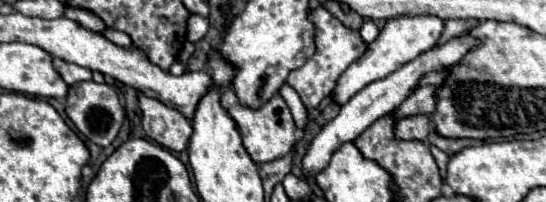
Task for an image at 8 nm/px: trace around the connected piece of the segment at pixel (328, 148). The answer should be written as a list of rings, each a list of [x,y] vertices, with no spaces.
[[[454,37],[454,39],[448,41],[446,45],[436,47],[436,49],[430,49],[430,51],[418,55],[414,61],[402,65],[398,71],[394,71],[394,73],[388,75],[386,79],[374,81],[374,83],[366,85],[362,91],[358,91],[348,103],[342,105],[340,113],[338,113],[328,125],[324,125],[322,131],[320,131],[320,133],[312,139],[312,143],[308,145],[306,155],[304,155],[304,159],[302,159],[302,173],[304,173],[304,177],[314,177],[316,173],[324,171],[324,169],[328,167],[328,161],[330,161],[332,153],[334,153],[342,143],[354,141],[354,139],[360,137],[360,133],[364,133],[364,129],[368,129],[374,121],[378,121],[380,117],[384,117],[384,115],[388,115],[392,109],[396,109],[396,107],[412,93],[412,89],[416,87],[418,79],[420,79],[426,71],[438,71],[438,69],[442,69],[444,65],[446,65],[446,67],[448,67],[448,65],[456,65],[456,63],[466,55],[466,51],[472,49],[476,43],[478,43],[478,41],[472,39],[472,37],[464,37],[464,39]]]

